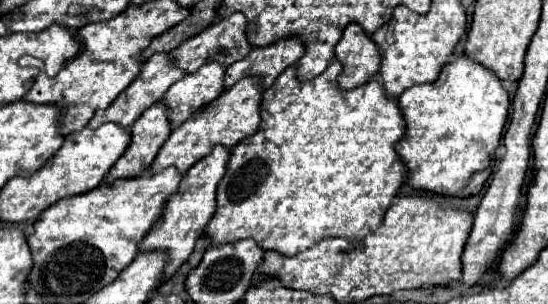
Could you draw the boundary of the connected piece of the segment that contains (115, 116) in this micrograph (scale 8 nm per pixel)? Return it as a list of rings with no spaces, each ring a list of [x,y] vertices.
[[[156,54],[152,56],[148,62],[142,64],[140,68],[140,74],[136,76],[136,80],[106,108],[106,110],[100,110],[94,114],[94,118],[88,122],[88,128],[98,128],[106,122],[114,122],[114,124],[120,124],[122,128],[130,128],[146,108],[150,108],[152,104],[160,102],[162,96],[166,94],[166,90],[178,82],[180,78],[184,78],[184,72],[180,68],[176,68],[174,64],[170,64],[170,54]]]

